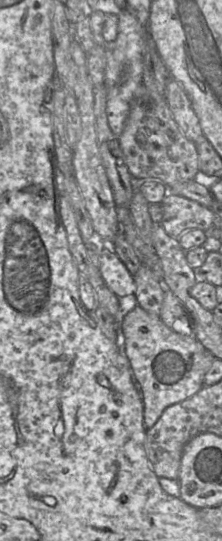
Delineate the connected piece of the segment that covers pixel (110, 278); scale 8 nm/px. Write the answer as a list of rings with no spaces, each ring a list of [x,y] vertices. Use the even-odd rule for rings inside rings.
[[[108,244],[99,255],[99,272],[105,285],[118,298],[135,293],[133,276]]]

